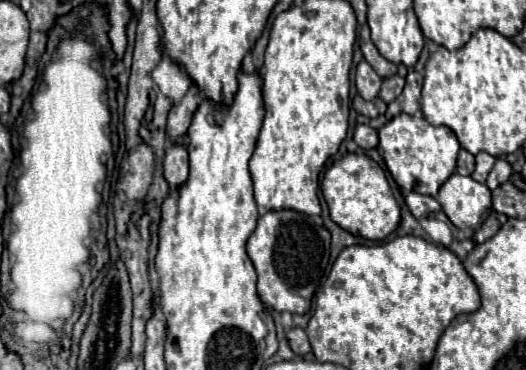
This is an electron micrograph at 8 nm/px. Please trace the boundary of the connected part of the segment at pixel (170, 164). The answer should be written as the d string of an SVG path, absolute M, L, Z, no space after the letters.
M169 145L163 159L163 171L165 179L169 181L171 189L181 187L187 181L189 175L189 163L187 163L187 147L185 145Z

